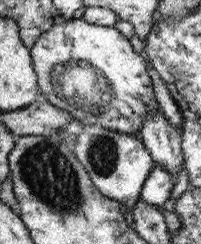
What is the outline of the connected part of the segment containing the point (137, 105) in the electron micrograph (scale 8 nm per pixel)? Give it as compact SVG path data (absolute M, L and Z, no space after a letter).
M83 18L55 19L55 23L43 35L37 38L30 49L33 69L39 77L40 92L46 99L67 110L73 119L80 120L86 125L101 125L123 134L137 135L143 127L146 117L161 110L155 97L149 65L144 54L137 53L129 39L119 33L115 26L98 26L85 22Z

